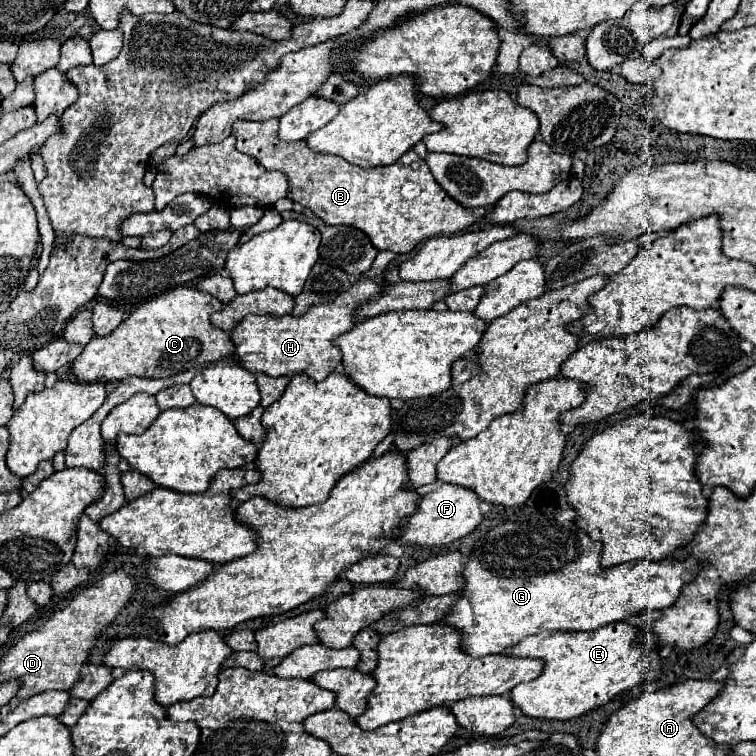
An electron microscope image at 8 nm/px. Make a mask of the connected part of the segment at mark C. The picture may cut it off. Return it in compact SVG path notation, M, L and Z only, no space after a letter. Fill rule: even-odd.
M173 288L161 296L143 302L115 332L95 336L83 352L71 362L73 374L81 382L123 380L127 376L139 378L169 378L179 372L201 368L205 364L233 356L231 336L211 324L211 314L223 308L211 294L193 288Z

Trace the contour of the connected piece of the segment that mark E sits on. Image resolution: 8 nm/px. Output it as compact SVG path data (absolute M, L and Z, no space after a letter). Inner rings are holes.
M613 622L613 624L605 624L589 632L541 632L541 634L521 640L515 648L509 648L507 654L513 656L515 652L515 656L521 656L521 658L539 658L543 660L543 672L535 680L527 684L519 684L511 690L513 706L517 706L529 718L571 720L571 718L583 716L585 712L607 704L617 694L627 692L639 682L643 682L649 670L659 672L661 668L661 658L657 656L659 648L645 650L641 644L637 644L637 636L639 636L639 630L635 626Z

